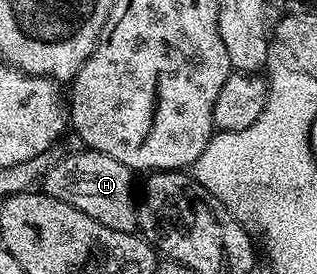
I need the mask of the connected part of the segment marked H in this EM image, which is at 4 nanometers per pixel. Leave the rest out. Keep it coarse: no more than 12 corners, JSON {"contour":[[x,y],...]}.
{"contour":[[81,148],[44,193],[115,232],[138,229],[134,171]]}

